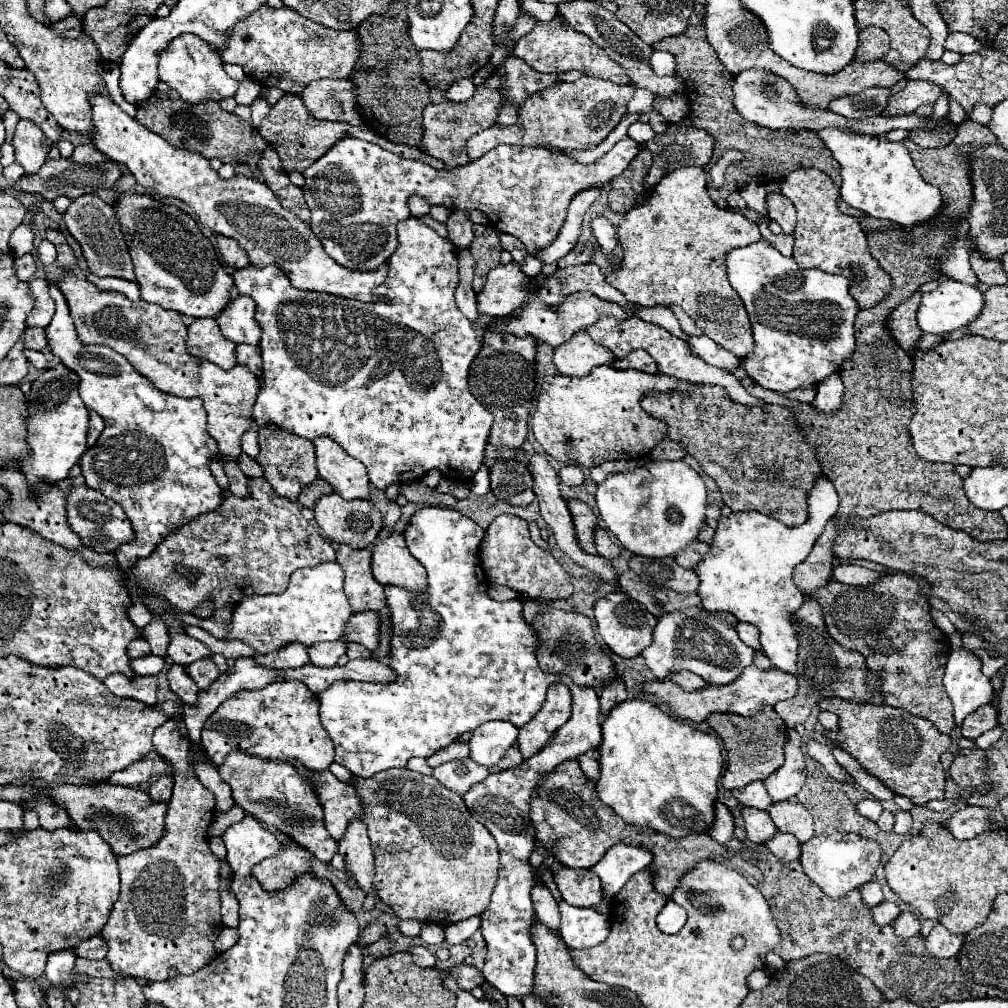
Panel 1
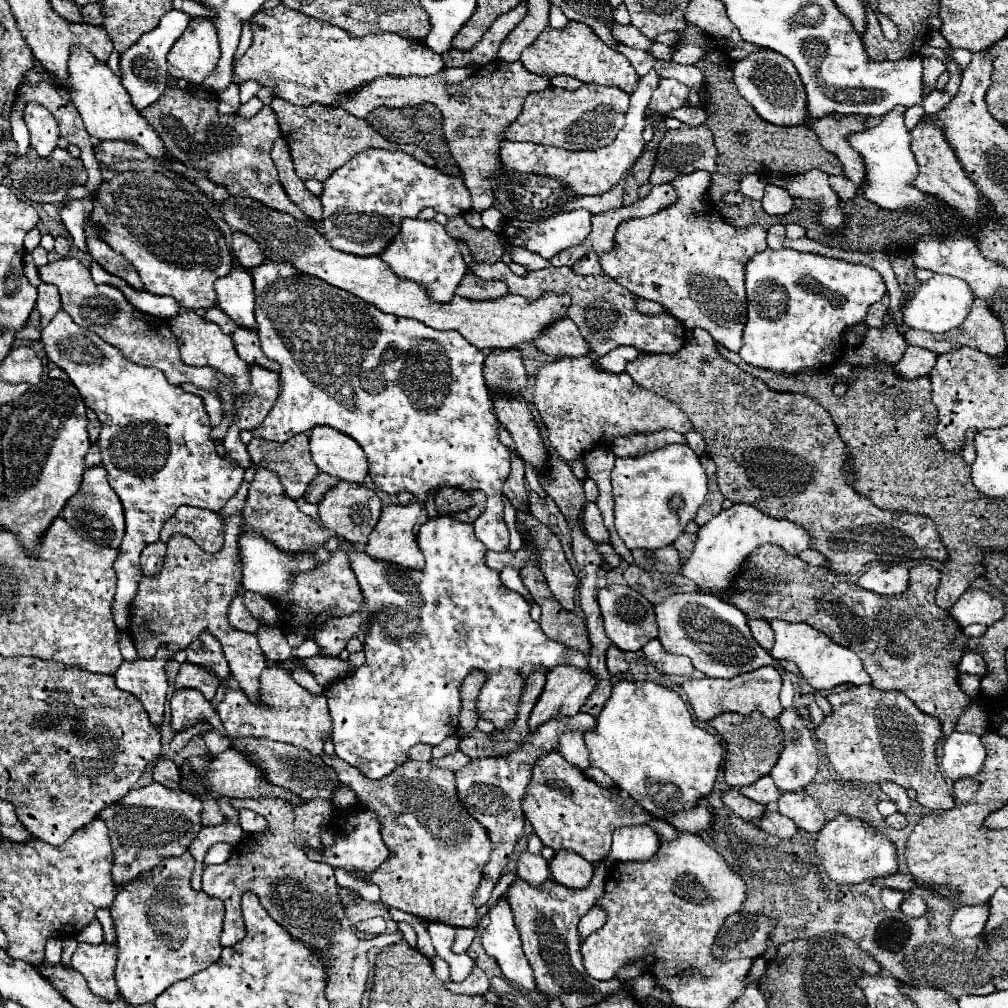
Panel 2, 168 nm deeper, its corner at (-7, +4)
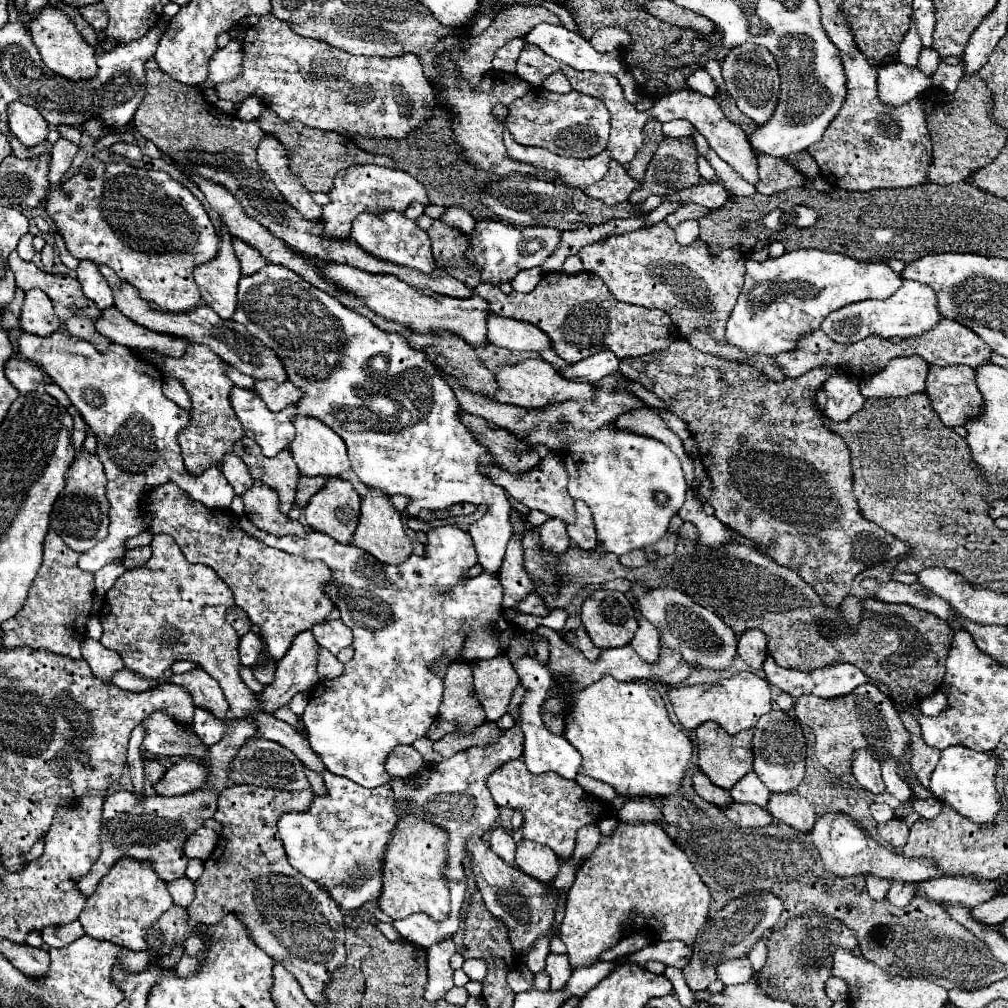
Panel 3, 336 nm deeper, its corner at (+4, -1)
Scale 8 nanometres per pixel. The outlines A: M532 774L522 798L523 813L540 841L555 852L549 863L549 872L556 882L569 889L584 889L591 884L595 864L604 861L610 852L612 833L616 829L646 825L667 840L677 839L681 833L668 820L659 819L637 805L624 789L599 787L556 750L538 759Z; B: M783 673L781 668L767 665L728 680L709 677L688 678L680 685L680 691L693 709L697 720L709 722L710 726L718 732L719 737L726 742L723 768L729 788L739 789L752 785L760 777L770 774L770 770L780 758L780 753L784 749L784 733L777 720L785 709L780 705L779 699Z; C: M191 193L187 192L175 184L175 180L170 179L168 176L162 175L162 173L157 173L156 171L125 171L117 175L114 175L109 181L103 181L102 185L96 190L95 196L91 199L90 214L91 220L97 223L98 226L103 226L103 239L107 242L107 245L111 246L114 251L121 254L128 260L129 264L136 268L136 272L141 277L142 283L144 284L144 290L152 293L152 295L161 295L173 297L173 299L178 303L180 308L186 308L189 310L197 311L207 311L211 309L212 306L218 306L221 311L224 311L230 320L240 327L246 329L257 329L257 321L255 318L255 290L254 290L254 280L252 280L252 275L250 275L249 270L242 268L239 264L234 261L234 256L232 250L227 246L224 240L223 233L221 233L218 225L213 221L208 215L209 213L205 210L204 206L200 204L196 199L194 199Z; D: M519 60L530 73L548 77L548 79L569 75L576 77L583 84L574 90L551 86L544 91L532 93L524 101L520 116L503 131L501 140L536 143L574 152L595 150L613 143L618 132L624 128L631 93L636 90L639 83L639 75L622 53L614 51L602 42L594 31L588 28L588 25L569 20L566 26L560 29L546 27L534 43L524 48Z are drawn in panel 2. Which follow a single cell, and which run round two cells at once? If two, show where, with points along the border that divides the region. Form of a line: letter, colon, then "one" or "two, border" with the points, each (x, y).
A: two, border (555, 852), (571, 850), (594, 864)
B: two, border (777, 719), (755, 710), (749, 714), (724, 711), (708, 721)
C: two, border (234, 261), (231, 271), (213, 284), (216, 304)
D: two, border (583, 83), (592, 82), (594, 84), (615, 85), (630, 94)

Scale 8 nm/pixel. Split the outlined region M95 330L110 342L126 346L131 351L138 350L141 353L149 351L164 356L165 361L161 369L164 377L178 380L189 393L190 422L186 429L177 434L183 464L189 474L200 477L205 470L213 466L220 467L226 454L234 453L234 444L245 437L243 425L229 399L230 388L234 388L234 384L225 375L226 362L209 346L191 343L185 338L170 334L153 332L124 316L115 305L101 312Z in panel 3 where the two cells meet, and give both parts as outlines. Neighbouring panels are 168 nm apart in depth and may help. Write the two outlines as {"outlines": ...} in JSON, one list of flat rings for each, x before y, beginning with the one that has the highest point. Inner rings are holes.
{"outlines":[[[110,306,101,312,95,330,110,342,130,348,131,351,161,354,164,357,181,357,192,343,181,337,153,332,124,316,117,307]],[[192,343,181,357,165,357,164,377,178,380,189,393,190,422,177,434,183,464,189,474,200,477,205,470,220,467,226,454,234,453,234,444,245,437,243,425,237,418,229,399,233,382,225,375,226,362,209,346]]]}

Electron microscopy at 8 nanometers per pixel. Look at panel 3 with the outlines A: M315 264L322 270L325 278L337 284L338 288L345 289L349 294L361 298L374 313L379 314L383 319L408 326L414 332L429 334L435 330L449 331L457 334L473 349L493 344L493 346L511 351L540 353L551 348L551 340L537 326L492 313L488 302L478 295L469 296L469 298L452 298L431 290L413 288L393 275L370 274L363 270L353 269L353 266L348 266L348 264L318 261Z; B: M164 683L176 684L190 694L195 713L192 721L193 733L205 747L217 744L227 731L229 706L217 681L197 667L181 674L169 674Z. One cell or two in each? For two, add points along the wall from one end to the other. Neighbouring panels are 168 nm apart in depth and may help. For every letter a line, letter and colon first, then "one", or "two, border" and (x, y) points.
A: two, border (491, 313), (486, 316), (486, 341), (488, 343)
B: two, border (195, 708), (202, 707), (219, 719), (226, 721)

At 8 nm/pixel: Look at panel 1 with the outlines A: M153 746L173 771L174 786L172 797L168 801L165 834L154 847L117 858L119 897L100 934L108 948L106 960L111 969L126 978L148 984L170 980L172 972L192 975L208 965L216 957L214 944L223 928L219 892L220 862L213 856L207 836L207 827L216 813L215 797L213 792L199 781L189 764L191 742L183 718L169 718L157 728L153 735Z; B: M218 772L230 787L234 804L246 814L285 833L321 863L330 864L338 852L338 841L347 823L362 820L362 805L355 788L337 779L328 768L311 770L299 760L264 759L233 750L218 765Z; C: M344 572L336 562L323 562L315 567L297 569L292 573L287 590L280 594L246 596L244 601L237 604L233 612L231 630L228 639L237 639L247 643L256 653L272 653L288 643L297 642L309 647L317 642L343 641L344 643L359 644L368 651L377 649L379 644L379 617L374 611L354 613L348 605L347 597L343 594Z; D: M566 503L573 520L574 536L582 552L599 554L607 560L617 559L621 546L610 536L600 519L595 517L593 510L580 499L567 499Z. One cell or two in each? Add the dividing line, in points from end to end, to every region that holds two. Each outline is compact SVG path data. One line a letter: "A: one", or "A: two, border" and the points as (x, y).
A: one
B: two, border (290, 762), (312, 787), (313, 795), (319, 803), (323, 814), (323, 826), (337, 842)
C: two, border (354, 614), (345, 622), (342, 640)
D: two, border (599, 523), (593, 528), (593, 544), (597, 553)

